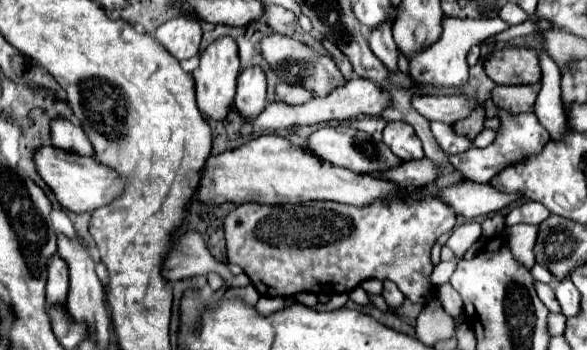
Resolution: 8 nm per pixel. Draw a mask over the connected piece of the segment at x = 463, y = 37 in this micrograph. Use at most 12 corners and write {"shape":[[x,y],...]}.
{"shape":[[443,17],[441,37],[409,59],[413,79],[467,81],[467,51],[509,29],[495,19]]}

